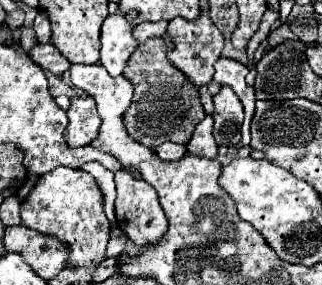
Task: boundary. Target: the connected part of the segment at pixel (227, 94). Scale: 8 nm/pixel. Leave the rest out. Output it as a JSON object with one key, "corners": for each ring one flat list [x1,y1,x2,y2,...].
{"corners":[[221,87,213,97,213,137,217,145,235,147,241,141,241,123,243,123,243,105,231,87]]}

